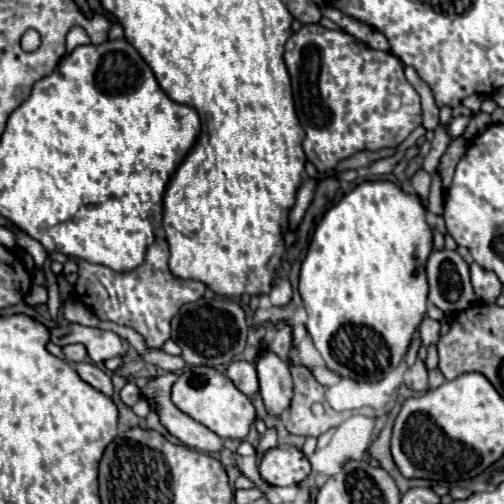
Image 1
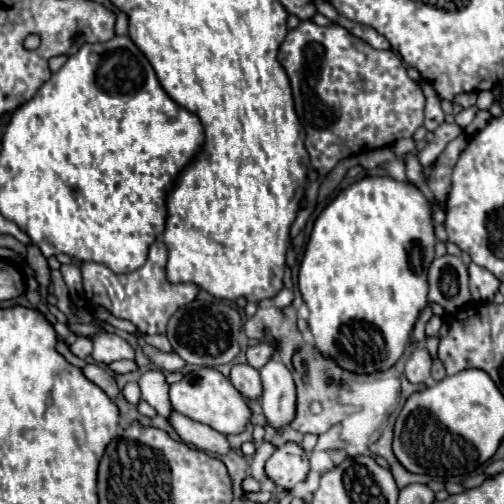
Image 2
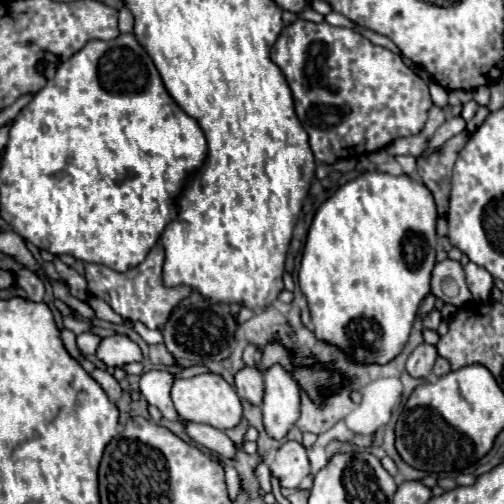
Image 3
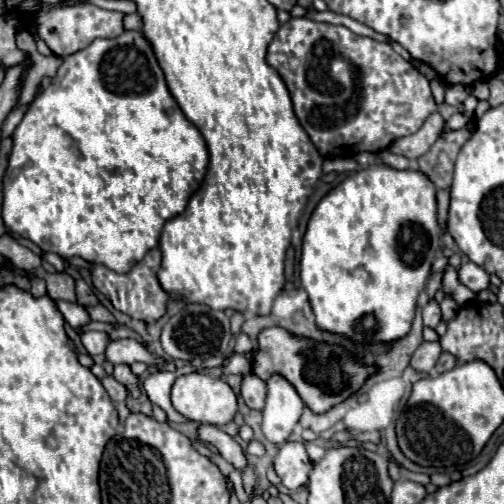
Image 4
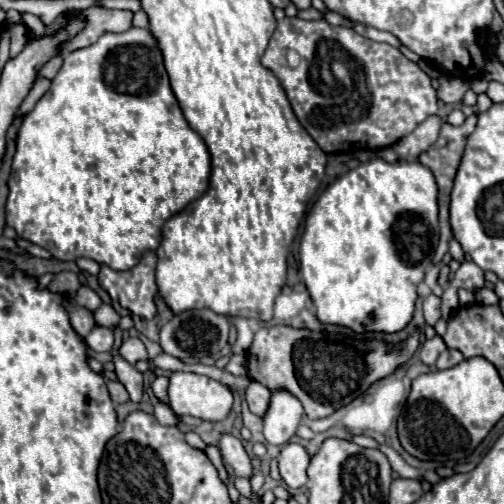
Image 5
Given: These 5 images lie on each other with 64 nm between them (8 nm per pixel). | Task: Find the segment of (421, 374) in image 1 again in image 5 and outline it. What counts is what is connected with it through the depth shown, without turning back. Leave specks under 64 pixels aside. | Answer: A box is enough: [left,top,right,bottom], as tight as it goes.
[418,334,446,366]

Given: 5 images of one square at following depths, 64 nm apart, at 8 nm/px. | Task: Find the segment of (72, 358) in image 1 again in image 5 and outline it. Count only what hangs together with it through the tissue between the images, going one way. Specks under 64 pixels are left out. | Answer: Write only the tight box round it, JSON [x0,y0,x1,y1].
[84,326,114,352]

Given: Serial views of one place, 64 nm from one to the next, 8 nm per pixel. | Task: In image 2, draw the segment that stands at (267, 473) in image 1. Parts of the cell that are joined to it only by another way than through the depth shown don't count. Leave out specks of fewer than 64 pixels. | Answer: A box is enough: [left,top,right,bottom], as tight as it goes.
[266,442,308,488]

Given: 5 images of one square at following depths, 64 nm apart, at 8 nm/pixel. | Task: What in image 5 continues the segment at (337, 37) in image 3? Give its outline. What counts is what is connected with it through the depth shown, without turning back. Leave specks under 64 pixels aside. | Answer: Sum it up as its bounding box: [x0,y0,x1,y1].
[262,20,438,154]

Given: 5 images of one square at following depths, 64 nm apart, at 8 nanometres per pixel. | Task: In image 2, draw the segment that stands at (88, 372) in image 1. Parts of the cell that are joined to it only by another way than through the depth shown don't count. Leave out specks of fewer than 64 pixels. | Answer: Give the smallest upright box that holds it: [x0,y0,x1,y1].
[82,364,120,400]

